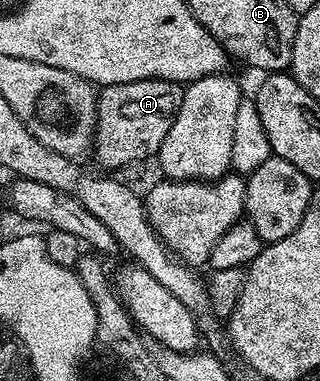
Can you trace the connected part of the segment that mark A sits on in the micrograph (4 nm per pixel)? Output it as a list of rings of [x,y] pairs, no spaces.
[[[140,79],[130,83],[110,83],[97,96],[97,125],[91,140],[97,146],[97,163],[101,167],[125,167],[156,156],[167,135],[184,88],[166,79]]]

